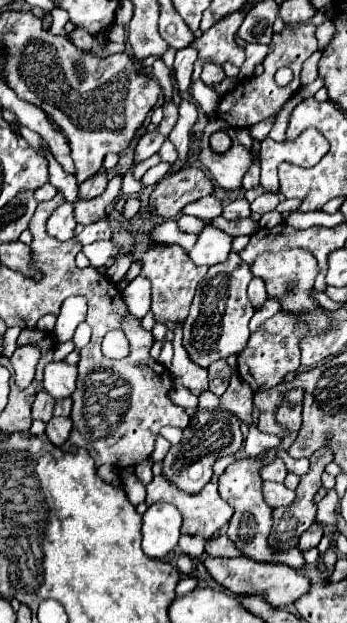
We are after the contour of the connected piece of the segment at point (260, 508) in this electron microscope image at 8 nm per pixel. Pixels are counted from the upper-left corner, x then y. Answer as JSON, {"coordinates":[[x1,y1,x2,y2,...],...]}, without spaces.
{"coordinates":[[270,448,266,452,262,452,260,456,250,456,246,458,244,462,234,462,230,464,224,474,220,476,220,482,218,482,218,488,220,488,220,496,236,510,234,516,230,518,230,524,228,524,228,538,240,548,242,554,250,556,252,560,258,560,258,562,284,562,288,566,294,566,294,568,304,568,306,562,304,562,304,556,298,548,286,552,286,554,276,554,266,538,270,534,270,528,272,528,272,508,264,502,262,498,262,476,260,476,260,470,264,466,268,466,270,462,274,462,274,458,278,456,278,448]]}

